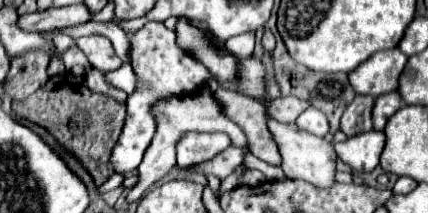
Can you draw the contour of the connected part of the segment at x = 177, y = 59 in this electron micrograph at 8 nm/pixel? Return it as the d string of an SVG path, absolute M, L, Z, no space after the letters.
M148 22L138 32L130 36L132 44L132 68L138 74L138 88L136 92L126 100L126 120L122 126L122 134L116 140L116 146L112 148L112 166L118 174L128 174L138 168L142 162L142 156L146 148L150 146L150 140L156 130L156 122L150 114L150 106L158 98L170 98L170 96L184 96L192 94L202 88L204 80L210 78L210 72L196 62L192 56L188 56L184 50L176 44L176 34L168 30L162 22Z

